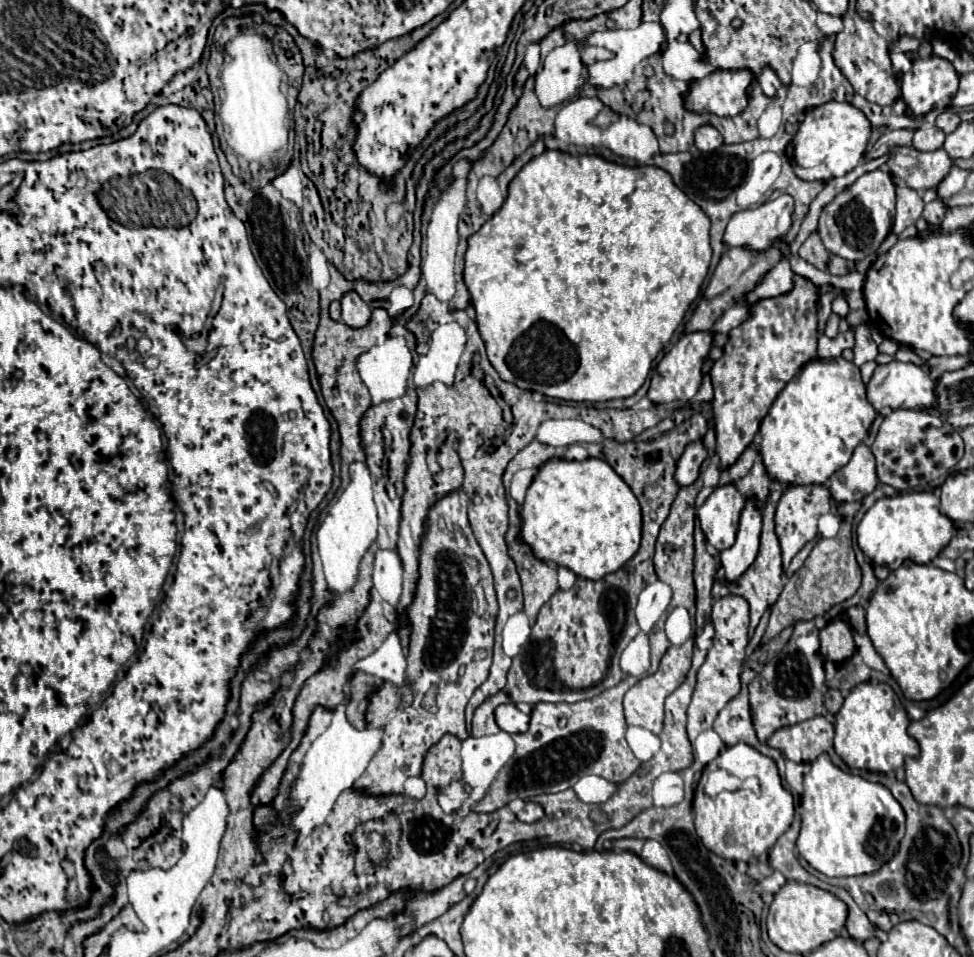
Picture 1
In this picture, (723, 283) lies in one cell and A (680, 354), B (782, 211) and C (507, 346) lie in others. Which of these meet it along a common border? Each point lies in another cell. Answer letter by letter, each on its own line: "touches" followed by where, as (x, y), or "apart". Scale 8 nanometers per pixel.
A: touches (697, 330)
B: touches (755, 249)
C: touches (702, 290)

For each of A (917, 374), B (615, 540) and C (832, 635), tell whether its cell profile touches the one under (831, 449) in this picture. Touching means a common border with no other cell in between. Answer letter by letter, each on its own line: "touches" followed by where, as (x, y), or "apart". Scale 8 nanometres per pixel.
A: touches (869, 400)
B: apart
C: apart

